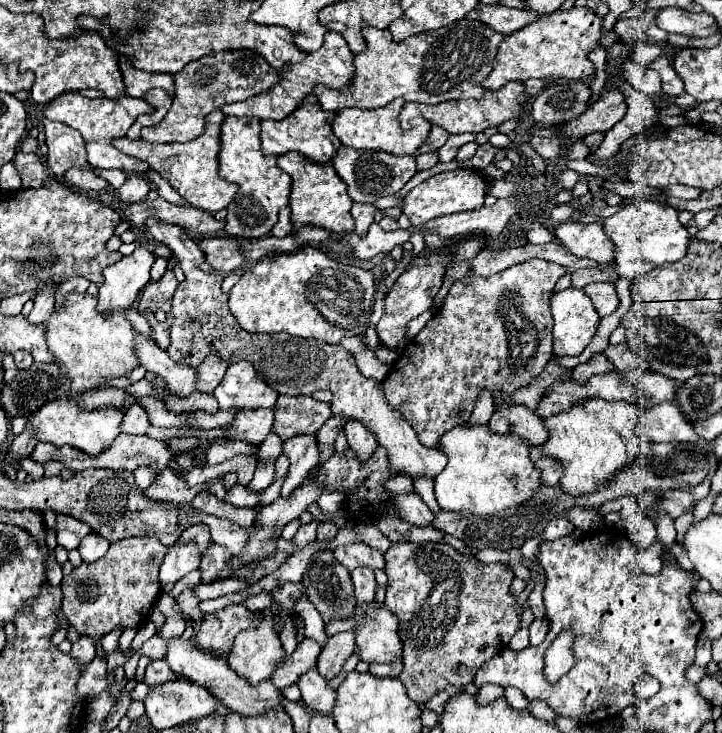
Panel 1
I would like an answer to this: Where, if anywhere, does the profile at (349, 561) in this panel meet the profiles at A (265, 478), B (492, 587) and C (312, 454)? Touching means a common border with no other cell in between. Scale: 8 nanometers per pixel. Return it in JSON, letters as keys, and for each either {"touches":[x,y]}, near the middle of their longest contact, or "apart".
{"A":"apart","B":{"touches":[384,560]},"C":"apart"}

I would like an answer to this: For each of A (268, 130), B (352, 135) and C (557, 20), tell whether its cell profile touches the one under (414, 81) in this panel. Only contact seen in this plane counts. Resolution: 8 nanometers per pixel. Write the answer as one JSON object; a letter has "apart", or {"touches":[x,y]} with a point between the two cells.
{"A":{"touches":[321,106]},"B":{"touches":[372,109]},"C":{"touches":[494,63]}}

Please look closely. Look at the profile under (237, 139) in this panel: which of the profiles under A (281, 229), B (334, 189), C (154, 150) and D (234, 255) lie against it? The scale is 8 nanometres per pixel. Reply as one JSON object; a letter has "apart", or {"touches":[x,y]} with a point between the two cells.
{"A":{"touches":[277,218]},"B":{"touches":[289,177]},"C":{"touches":[218,167]},"D":{"touches":[230,235]}}

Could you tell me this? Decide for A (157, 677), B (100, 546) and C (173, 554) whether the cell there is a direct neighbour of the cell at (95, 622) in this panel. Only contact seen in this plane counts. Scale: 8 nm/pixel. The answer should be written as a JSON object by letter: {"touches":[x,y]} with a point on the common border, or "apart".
{"A":"apart","B":{"touches":[100,557]},"C":{"touches":[159,568]}}

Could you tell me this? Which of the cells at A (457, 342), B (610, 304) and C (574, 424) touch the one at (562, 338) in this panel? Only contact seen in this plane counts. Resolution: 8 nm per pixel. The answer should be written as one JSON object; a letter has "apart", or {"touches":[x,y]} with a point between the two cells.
{"A":{"touches":[552,324]},"B":{"touches":[592,302]},"C":"apart"}

